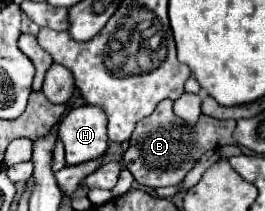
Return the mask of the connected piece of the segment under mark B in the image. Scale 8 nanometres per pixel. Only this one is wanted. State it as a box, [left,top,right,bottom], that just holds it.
[123,100,233,186]

